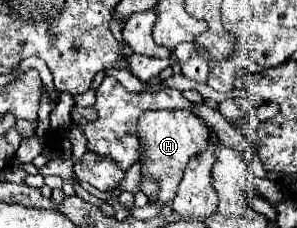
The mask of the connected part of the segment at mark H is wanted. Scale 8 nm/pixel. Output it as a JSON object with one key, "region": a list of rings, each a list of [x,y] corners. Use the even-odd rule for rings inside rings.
{"region":[[[149,110],[139,118],[139,136],[147,142],[143,176],[151,176],[159,182],[159,194],[151,204],[169,204],[171,198],[175,198],[175,190],[183,178],[187,162],[191,162],[195,154],[203,154],[203,150],[207,150],[209,128],[189,110]]]}

